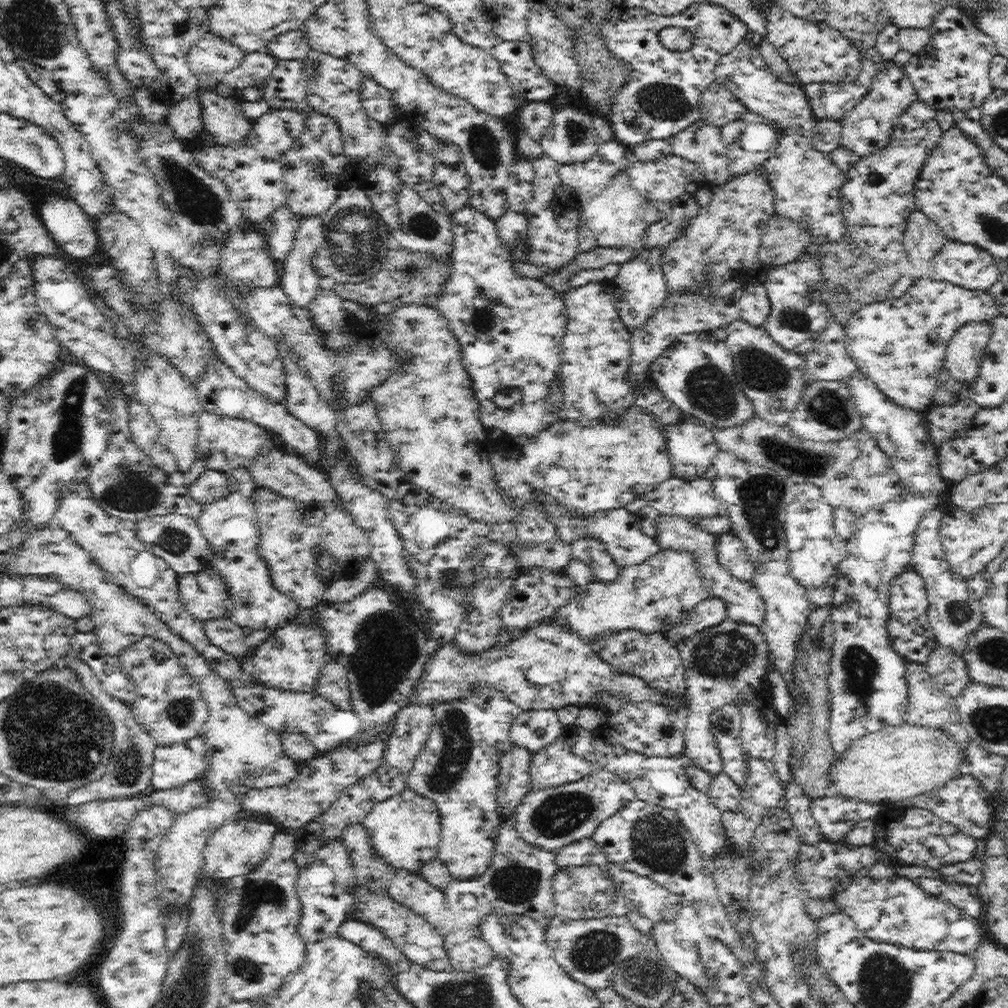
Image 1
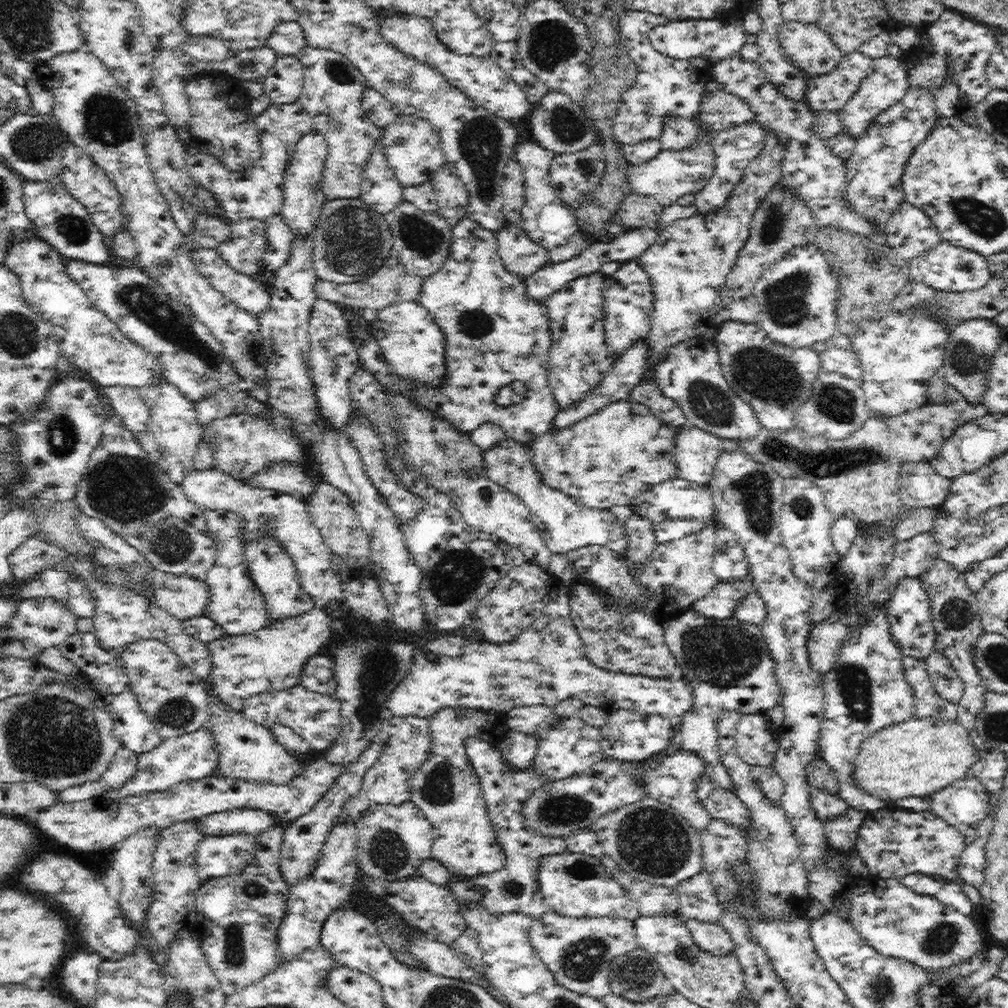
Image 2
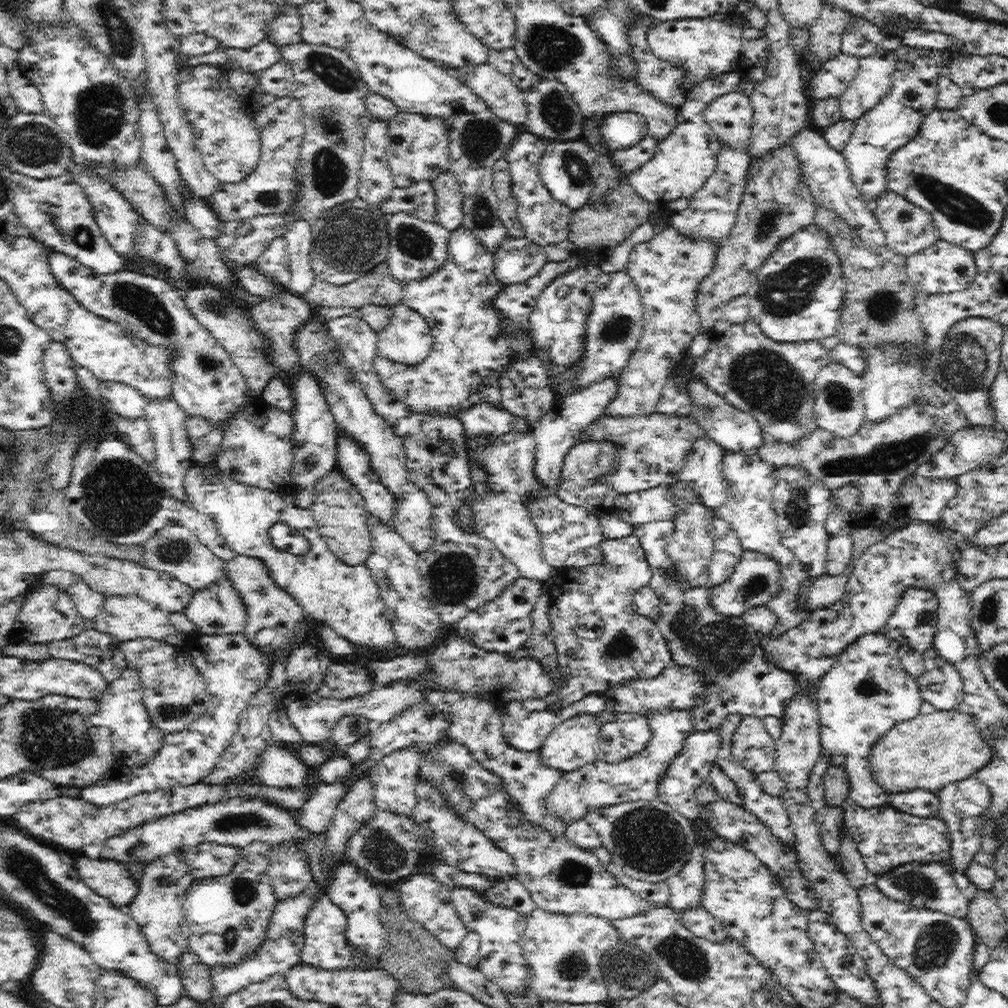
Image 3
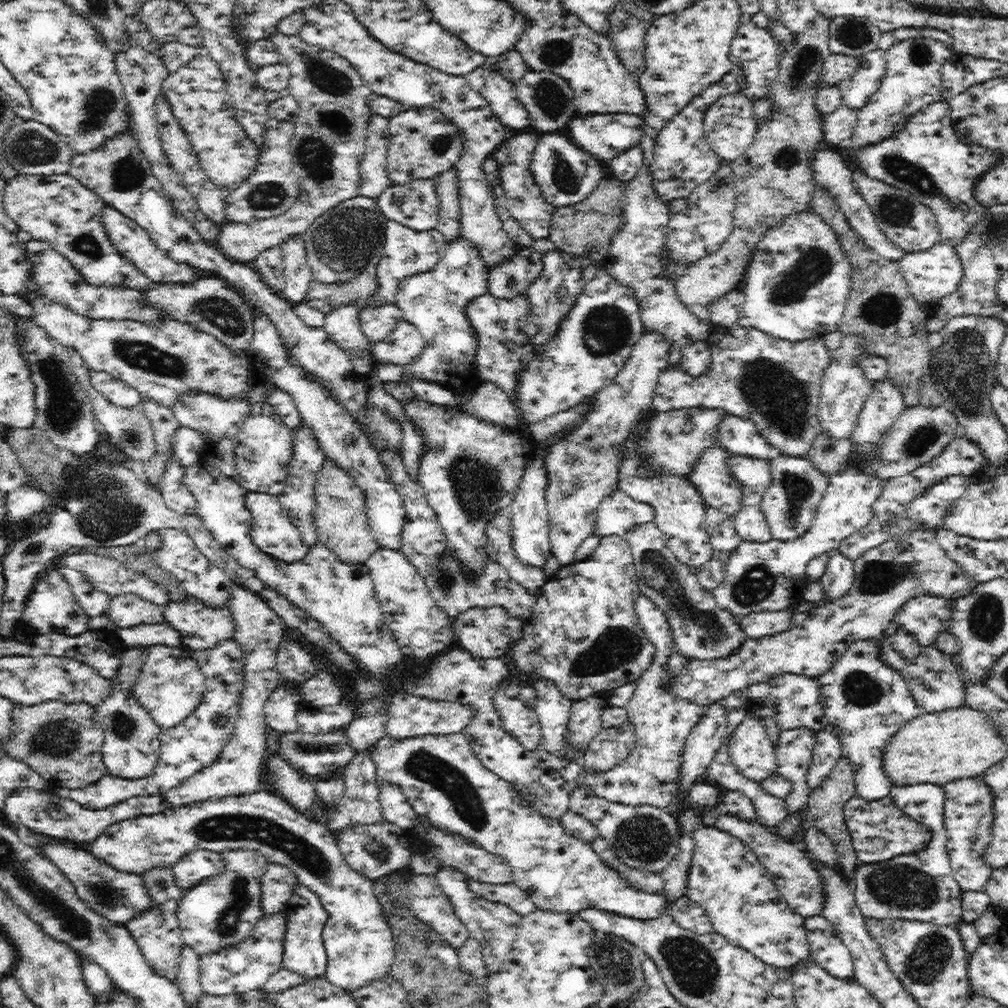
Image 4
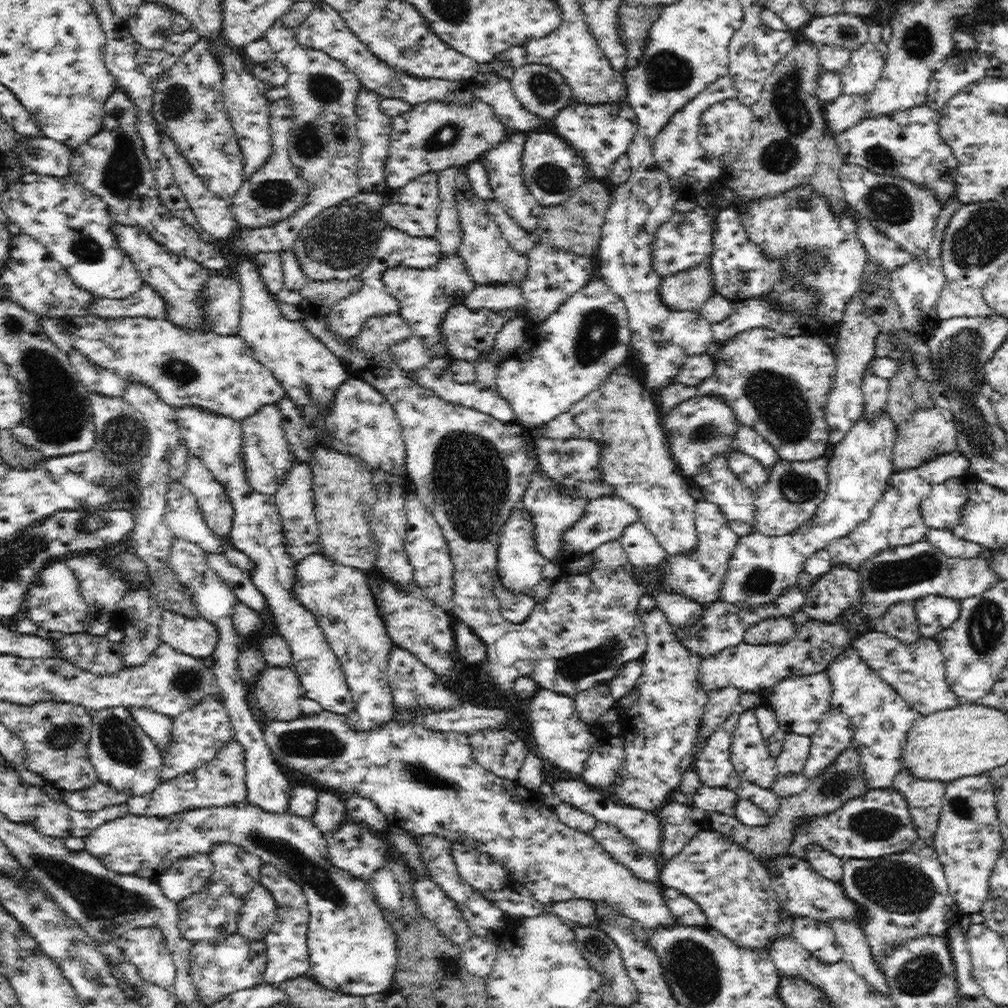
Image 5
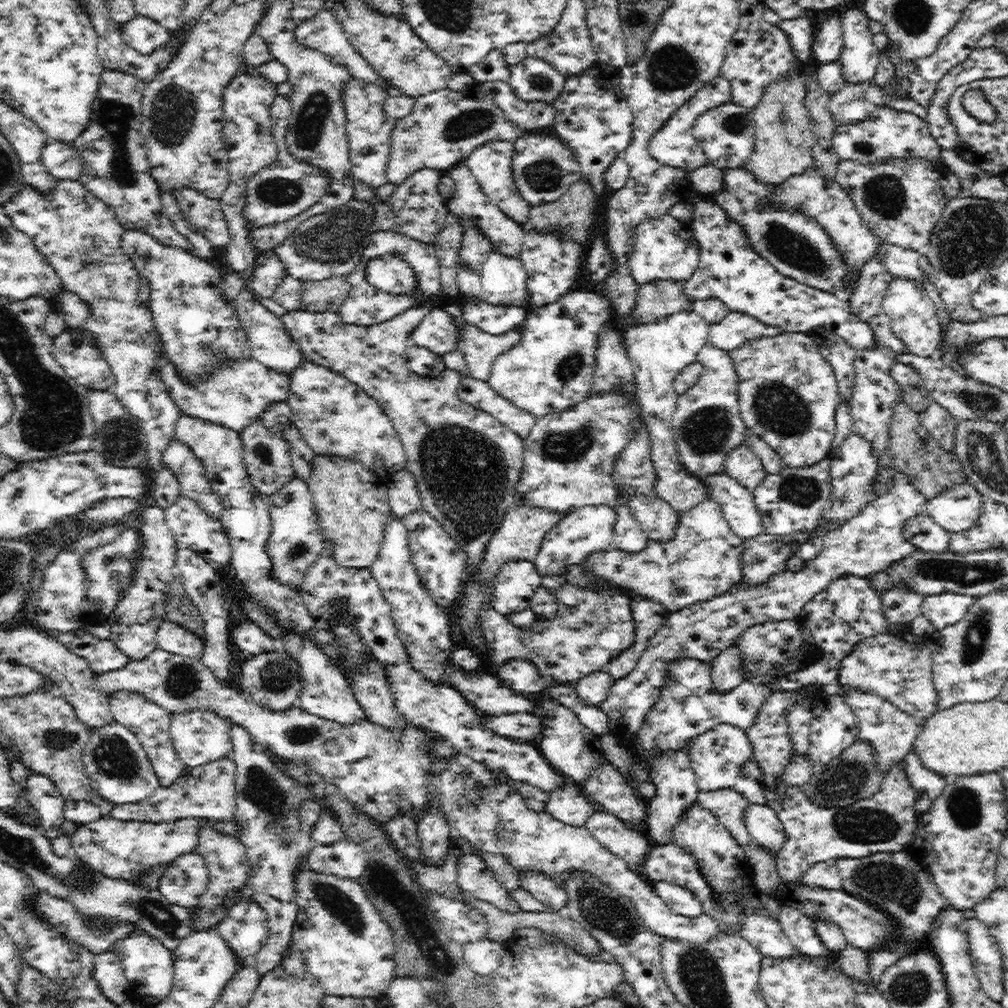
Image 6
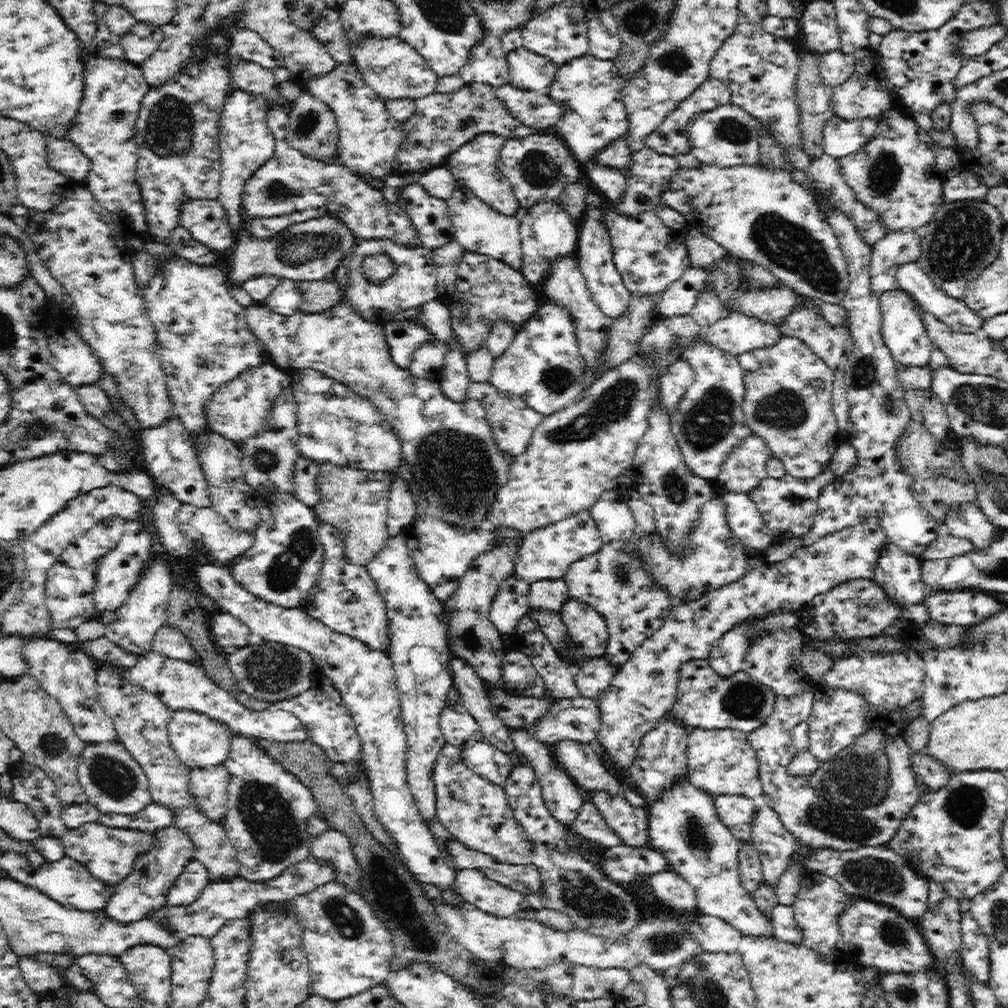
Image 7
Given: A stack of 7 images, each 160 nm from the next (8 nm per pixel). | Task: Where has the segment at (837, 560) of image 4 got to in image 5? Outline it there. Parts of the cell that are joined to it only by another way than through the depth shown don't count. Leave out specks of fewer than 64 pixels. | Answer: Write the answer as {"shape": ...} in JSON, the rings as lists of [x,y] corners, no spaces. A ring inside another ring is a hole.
{"shape":[[[834,564],[828,572],[817,577],[816,582],[812,585],[812,590],[805,594],[806,602],[802,609],[809,618],[832,622],[844,608],[850,608],[852,604],[856,604],[856,600],[860,596],[858,590],[860,590],[858,573],[853,568],[850,568],[849,564]]]}

